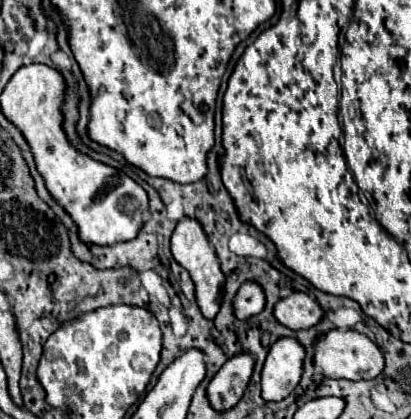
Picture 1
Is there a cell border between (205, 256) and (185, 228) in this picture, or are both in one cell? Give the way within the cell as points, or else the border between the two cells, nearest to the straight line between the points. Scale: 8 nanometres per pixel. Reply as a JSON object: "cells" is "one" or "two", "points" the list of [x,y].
{"cells":"one","points":[[200,241]]}

